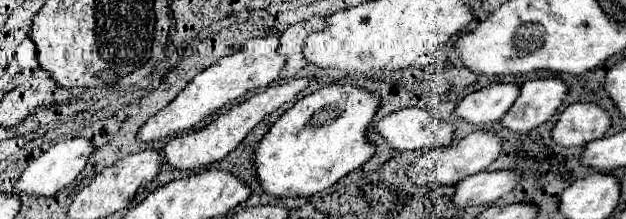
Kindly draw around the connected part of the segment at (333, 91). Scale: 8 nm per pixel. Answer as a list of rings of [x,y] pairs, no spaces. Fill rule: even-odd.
[[[330,84],[298,100],[268,130],[256,148],[256,172],[272,196],[308,198],[368,162],[376,146],[368,140],[368,124],[380,110],[380,96],[354,84]]]

